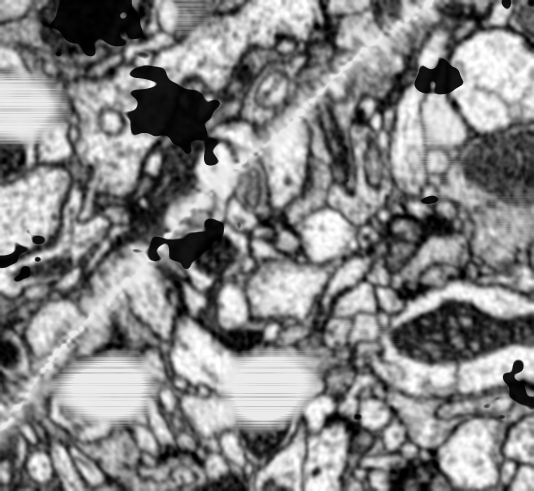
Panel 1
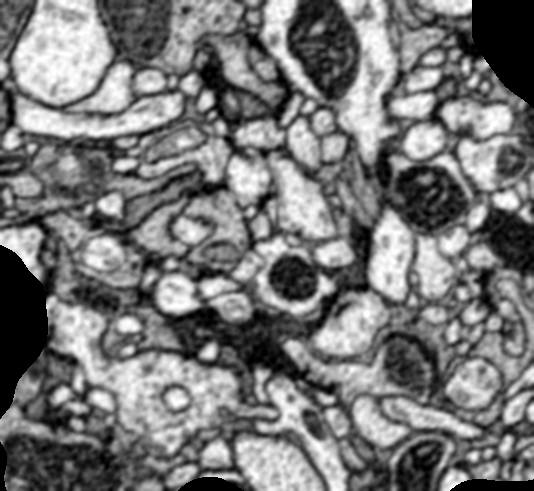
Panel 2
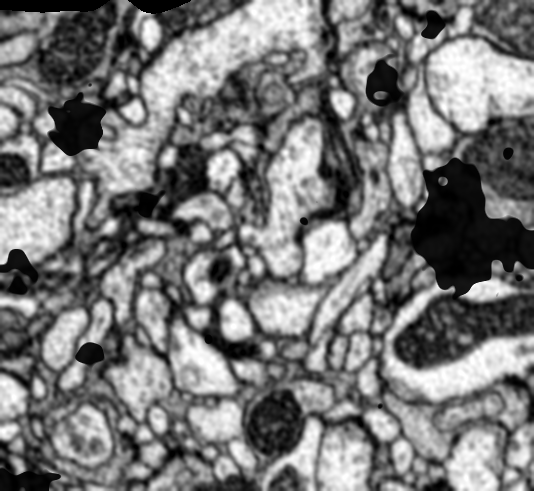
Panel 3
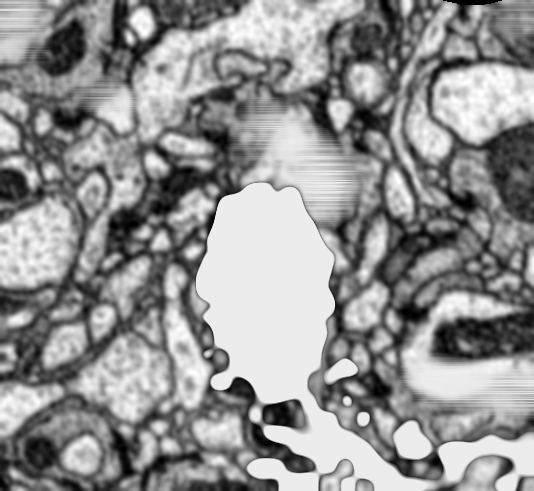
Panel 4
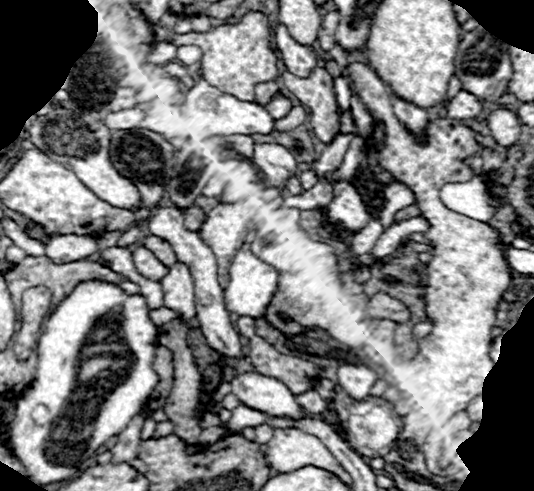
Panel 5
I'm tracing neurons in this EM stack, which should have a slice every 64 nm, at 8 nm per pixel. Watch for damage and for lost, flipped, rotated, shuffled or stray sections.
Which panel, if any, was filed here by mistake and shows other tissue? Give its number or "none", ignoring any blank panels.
none

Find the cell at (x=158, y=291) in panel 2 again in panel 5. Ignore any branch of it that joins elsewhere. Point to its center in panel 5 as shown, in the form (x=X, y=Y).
(x=345, y=207)

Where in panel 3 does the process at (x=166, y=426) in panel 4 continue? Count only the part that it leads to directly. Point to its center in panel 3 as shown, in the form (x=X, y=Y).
(x=160, y=421)

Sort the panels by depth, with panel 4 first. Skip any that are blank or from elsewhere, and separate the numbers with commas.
4, 5, 3, 1, 2

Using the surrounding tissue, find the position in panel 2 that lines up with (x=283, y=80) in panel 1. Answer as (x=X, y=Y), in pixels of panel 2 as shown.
(x=91, y=244)

